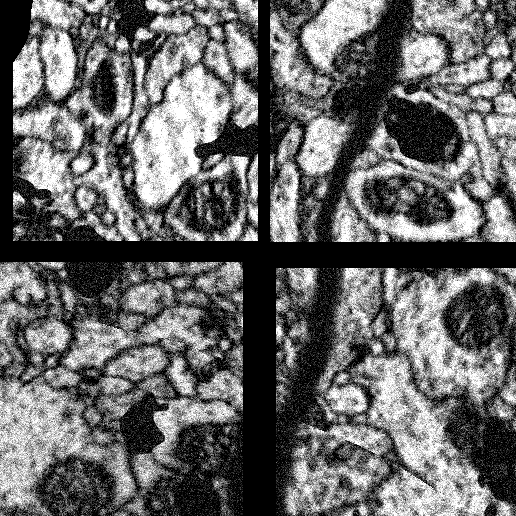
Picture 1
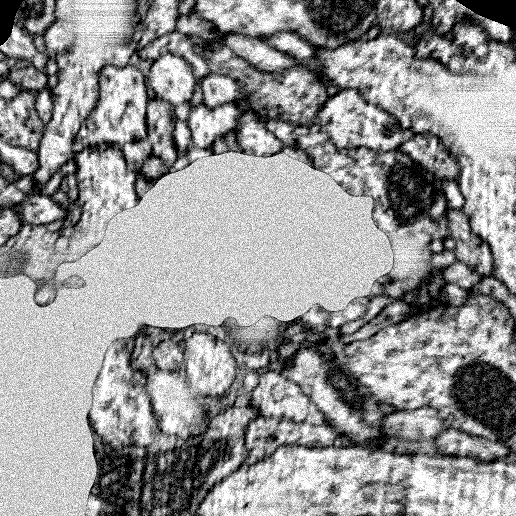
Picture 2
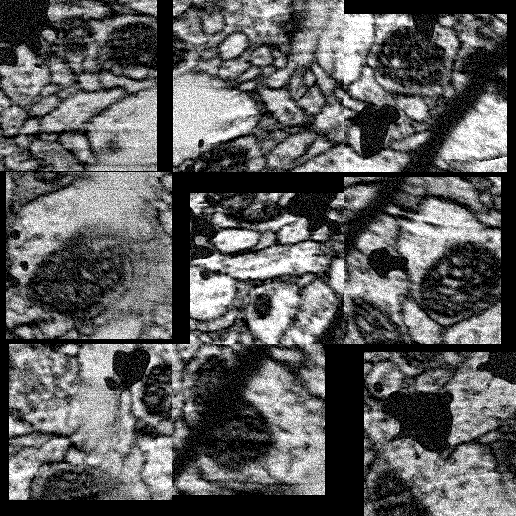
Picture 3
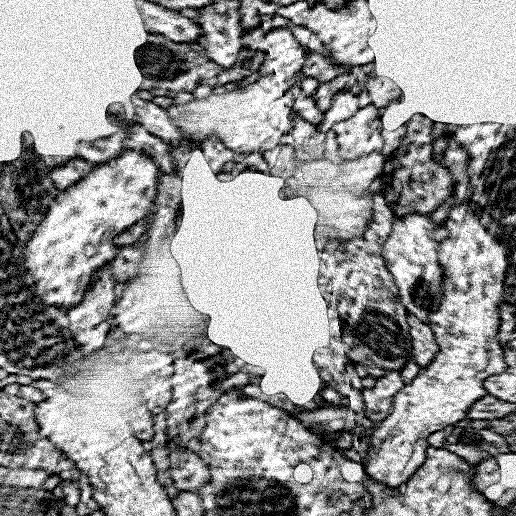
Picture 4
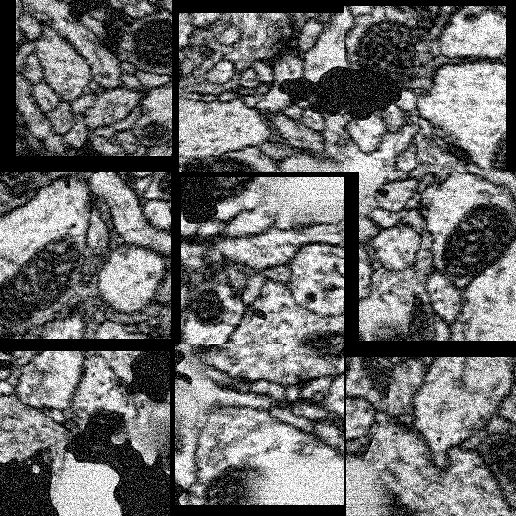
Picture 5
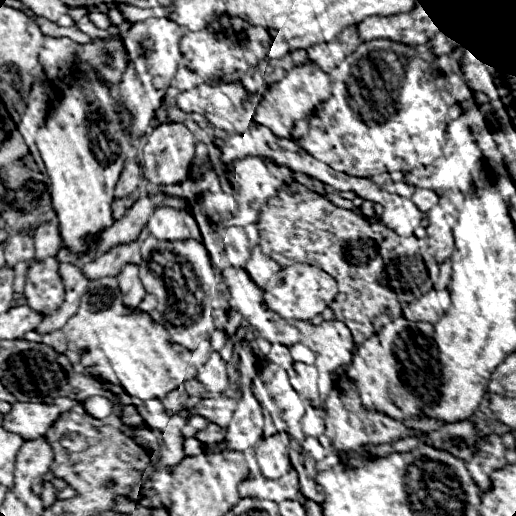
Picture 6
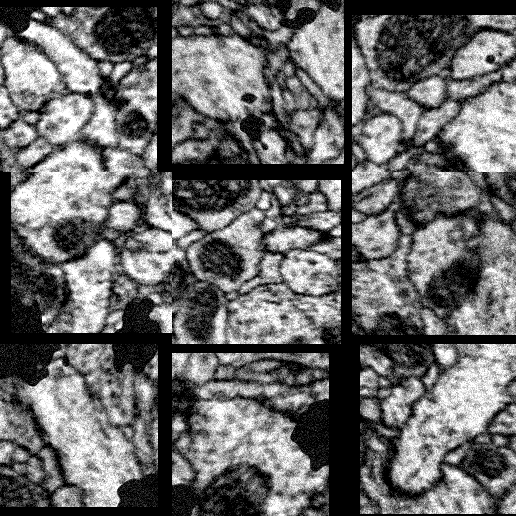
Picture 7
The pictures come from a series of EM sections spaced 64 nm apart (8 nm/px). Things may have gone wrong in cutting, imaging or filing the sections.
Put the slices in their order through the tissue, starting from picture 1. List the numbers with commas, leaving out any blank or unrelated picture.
1, 3, 5, 6, 7, 4, 2

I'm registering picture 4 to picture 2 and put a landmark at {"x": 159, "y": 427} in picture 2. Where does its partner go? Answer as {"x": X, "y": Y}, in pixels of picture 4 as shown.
{"x": 69, "y": 300}

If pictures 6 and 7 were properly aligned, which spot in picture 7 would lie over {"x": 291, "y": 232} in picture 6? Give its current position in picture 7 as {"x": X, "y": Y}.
{"x": 261, "y": 311}

